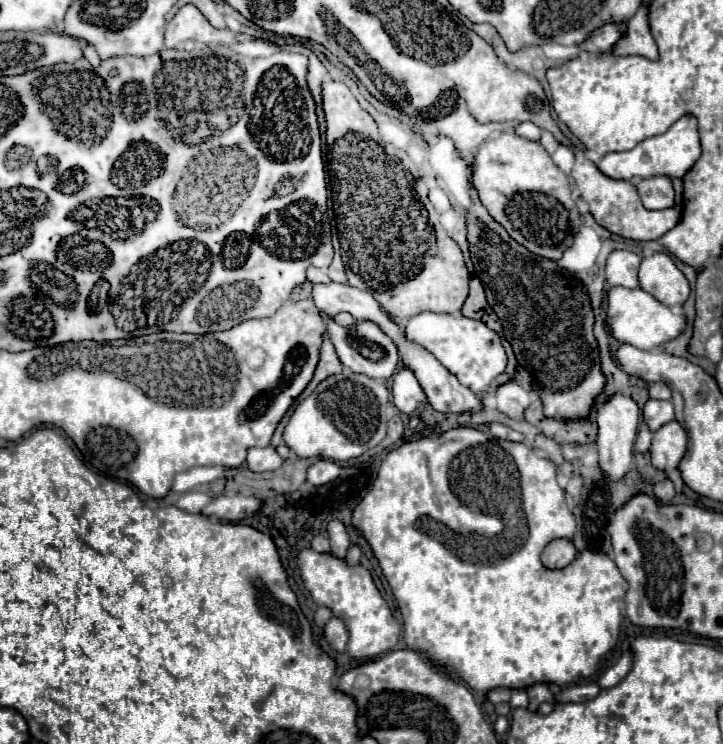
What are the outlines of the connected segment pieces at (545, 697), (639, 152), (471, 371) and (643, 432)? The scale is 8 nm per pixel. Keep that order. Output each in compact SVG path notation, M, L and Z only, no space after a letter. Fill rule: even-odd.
M542 683L542 685L532 685L532 687L528 687L526 693L528 693L528 699L530 699L530 703L528 703L528 711L536 711L538 705L544 703L544 701L554 703L554 695L550 693L548 685L544 685L544 683Z
M682 115L666 133L640 141L630 151L608 153L598 163L598 169L612 179L642 179L648 175L666 175L666 177L684 177L686 171L700 159L700 141L698 141L698 123L694 115Z
M420 313L406 323L406 339L430 351L456 379L472 389L474 393L484 393L490 383L504 373L506 353L500 337L490 331L482 321L468 319L464 315L440 315L440 313Z
M646 423L640 425L640 431L638 431L638 439L636 439L636 451L644 453L650 449L650 441L652 441L652 431L648 429Z

